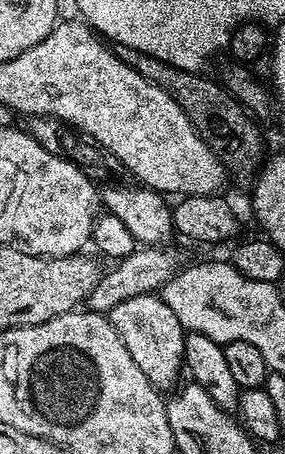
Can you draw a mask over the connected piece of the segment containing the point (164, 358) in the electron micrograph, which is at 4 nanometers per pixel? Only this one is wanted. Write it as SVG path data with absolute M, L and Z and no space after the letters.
M152 293L121 301L121 305L110 311L109 318L113 329L117 329L117 337L125 341L125 349L129 349L133 361L137 361L137 366L141 368L141 373L145 373L145 377L149 377L149 381L160 392L170 392L180 382L179 370L182 372L185 367L185 332L173 309L169 309L169 305L165 305L158 294Z

